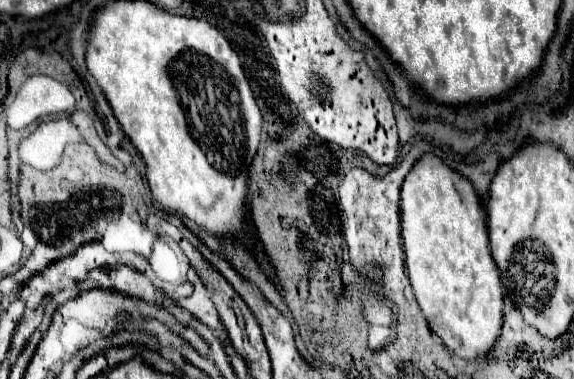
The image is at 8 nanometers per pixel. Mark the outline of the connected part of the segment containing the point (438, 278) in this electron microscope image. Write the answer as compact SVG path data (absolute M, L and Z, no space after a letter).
M423 154L401 186L401 240L413 294L441 342L461 358L487 354L503 324L503 284L489 246L487 216L473 184L435 154Z

